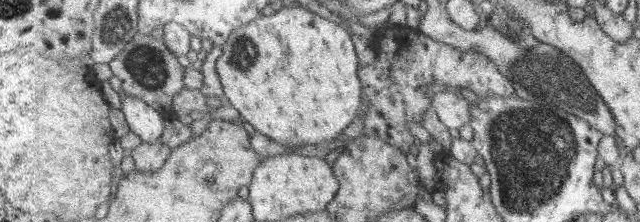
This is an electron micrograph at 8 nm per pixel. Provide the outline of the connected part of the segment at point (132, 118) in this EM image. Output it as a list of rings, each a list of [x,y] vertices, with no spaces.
[[[126,96],[121,101],[120,110],[124,113],[129,129],[143,142],[154,143],[163,136],[167,114],[158,111],[142,98]]]

